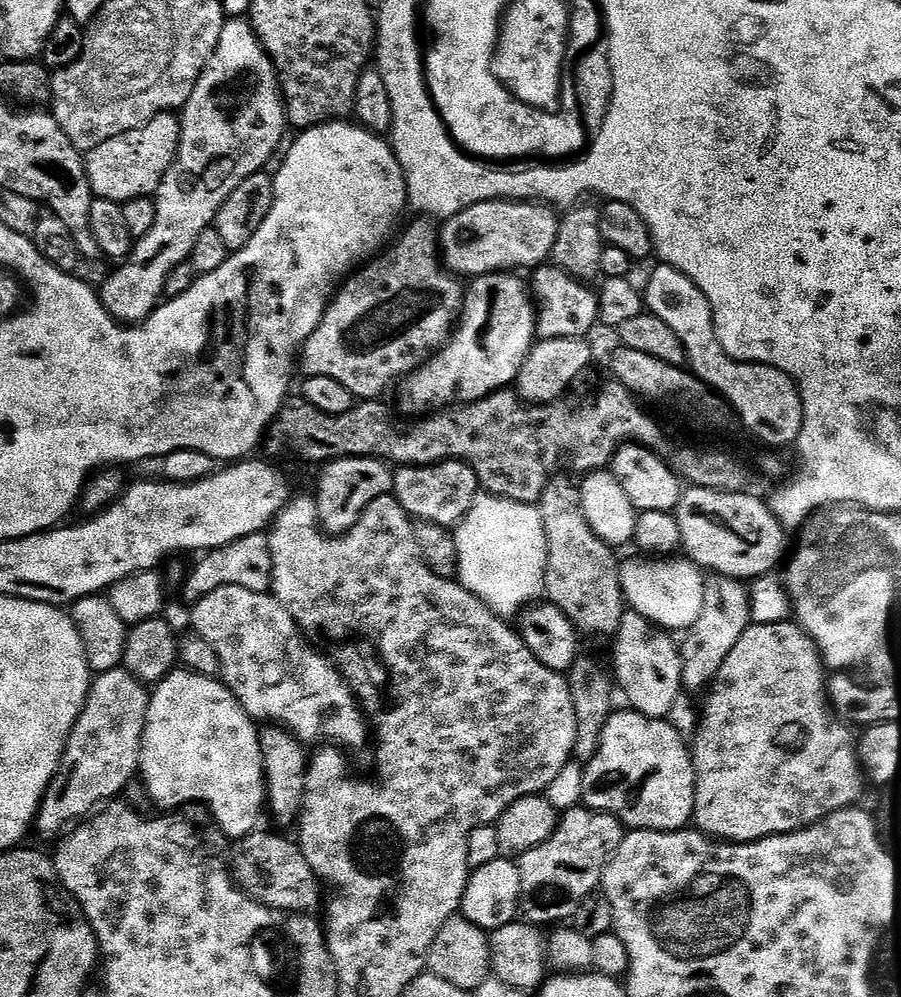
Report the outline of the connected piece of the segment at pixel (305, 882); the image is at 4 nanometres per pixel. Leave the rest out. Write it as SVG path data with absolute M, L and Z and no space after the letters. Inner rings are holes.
M257 830L239 837L233 844L236 845L232 848L230 875L237 888L277 913L312 914L317 911L315 908L320 904L322 882L310 870L295 839L287 840L284 836Z

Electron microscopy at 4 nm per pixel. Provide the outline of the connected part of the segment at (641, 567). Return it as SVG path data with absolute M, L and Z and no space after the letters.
M687 558L640 559L644 560L628 560L619 565L618 583L623 603L660 630L684 628L692 623L700 610L700 598L706 594L705 585L704 588L700 585L701 569Z

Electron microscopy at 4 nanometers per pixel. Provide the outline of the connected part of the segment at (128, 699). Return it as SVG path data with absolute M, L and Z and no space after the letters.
M123 667L101 672L93 679L92 686L88 690L88 700L84 703L82 714L64 748L64 759L60 761L60 769L56 771L56 776L45 790L40 802L34 821L35 831L40 831L44 836L59 837L69 826L91 817L98 806L115 801L119 797L116 795L131 782L132 775L134 777L137 775L140 766L140 743L148 713L149 695L149 689Z

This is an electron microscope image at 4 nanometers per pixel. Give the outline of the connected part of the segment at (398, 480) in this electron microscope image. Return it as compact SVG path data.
M460 460L397 467L392 477L392 486L397 502L408 511L409 517L447 529L464 519L478 495L478 481L474 470Z

